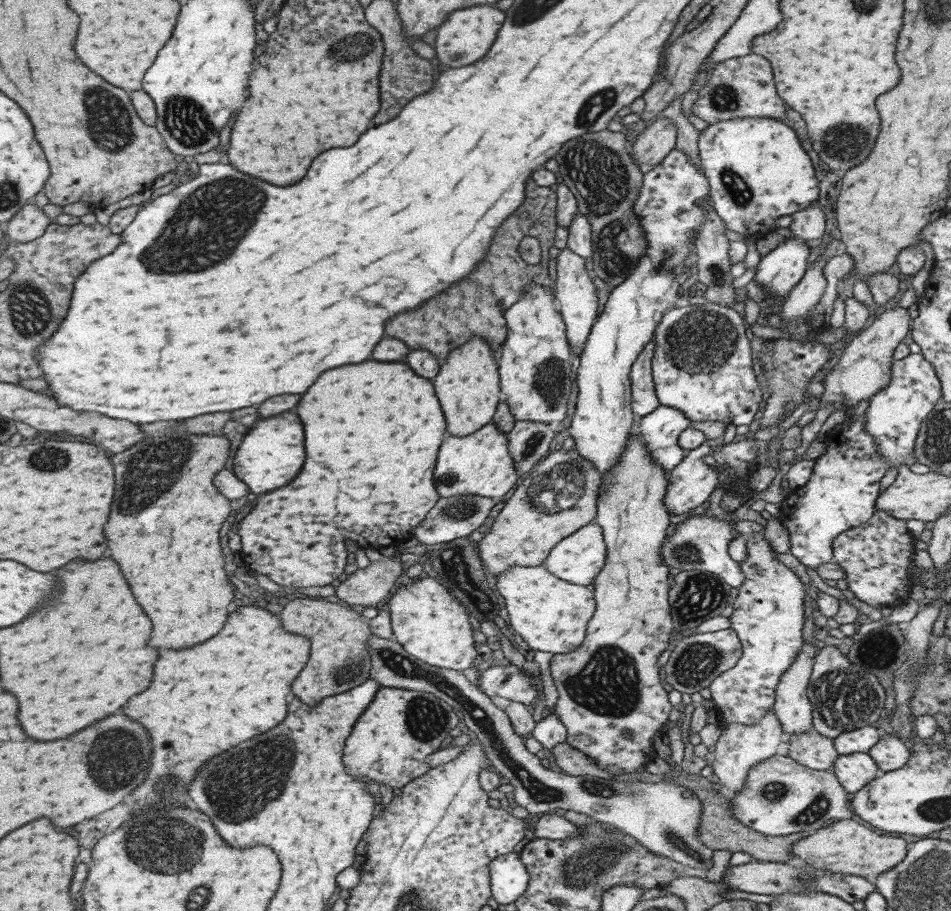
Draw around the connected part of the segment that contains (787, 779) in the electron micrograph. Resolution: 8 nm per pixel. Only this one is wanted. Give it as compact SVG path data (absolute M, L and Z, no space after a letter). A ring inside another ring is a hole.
M783 752L758 762L747 774L743 790L729 794L731 817L769 837L813 833L831 822L856 819L848 795L831 771L813 770L787 758Z

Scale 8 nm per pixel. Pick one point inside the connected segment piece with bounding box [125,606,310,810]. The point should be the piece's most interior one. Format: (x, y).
(217, 694)

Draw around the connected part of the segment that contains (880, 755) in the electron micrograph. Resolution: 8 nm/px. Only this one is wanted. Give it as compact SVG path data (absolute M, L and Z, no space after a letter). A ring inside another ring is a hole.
M887 729L866 752L876 764L879 773L894 771L909 758L909 743L896 737Z

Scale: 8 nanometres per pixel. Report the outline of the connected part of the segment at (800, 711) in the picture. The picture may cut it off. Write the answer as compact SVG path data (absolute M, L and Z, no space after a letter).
M803 640L792 665L775 685L772 710L779 719L784 737L800 735L812 727L806 686L812 669L812 656L816 651L811 643Z

